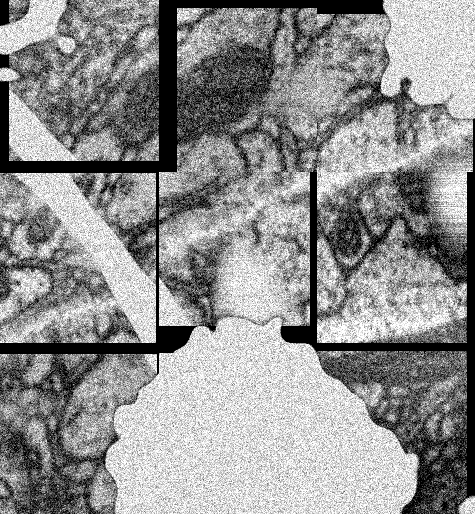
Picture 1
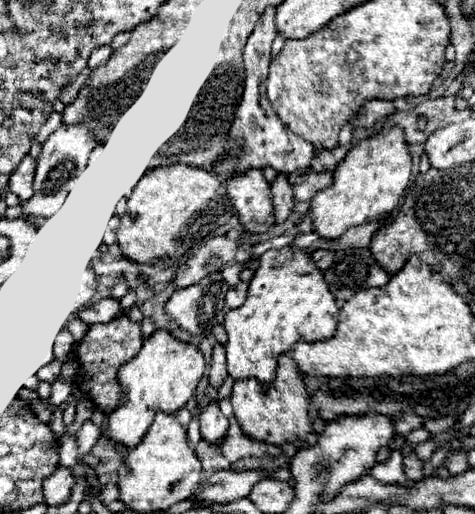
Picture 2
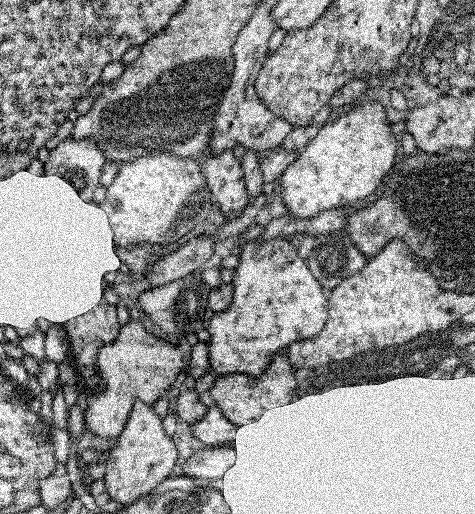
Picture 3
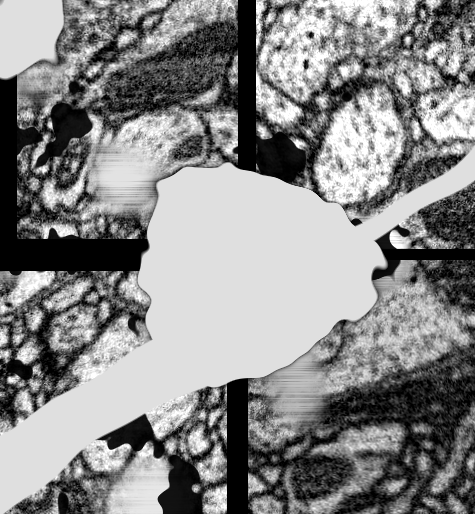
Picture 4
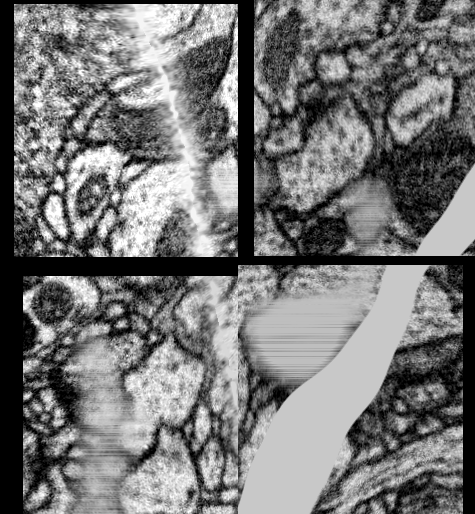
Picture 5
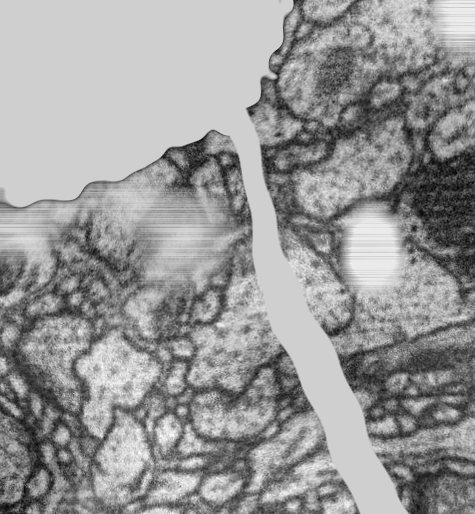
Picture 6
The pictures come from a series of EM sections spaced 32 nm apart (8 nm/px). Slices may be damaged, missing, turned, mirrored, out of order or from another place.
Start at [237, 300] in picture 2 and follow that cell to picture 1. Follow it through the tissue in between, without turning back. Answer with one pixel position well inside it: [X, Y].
[243, 239]

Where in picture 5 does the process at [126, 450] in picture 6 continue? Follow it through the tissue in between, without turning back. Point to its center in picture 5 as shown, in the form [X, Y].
[167, 494]

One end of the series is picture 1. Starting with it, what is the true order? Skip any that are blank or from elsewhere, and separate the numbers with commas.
1, 4, 3, 2, 6, 5

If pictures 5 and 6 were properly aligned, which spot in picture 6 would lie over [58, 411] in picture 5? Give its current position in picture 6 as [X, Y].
[31, 396]

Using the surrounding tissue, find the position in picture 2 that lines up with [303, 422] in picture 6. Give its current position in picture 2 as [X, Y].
[342, 437]

